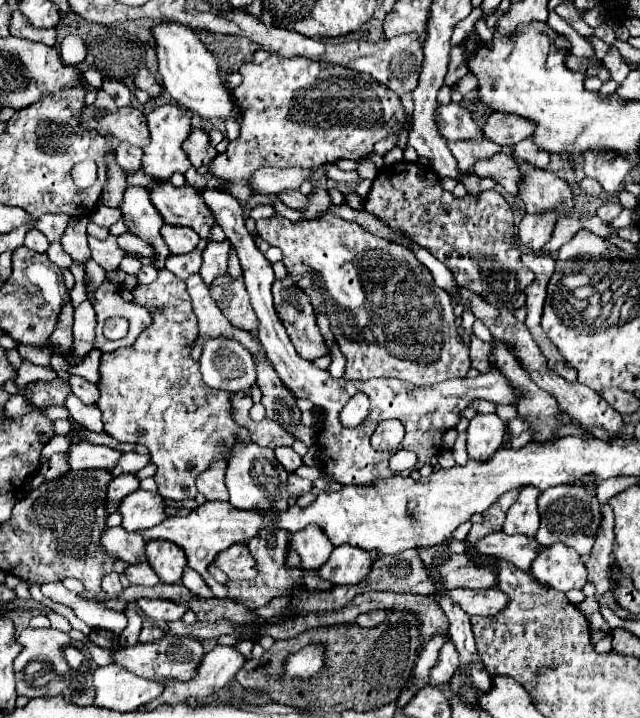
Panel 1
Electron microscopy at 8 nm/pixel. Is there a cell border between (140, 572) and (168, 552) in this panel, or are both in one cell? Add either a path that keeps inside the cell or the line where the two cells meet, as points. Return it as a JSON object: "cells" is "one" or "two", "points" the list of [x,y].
{"cells":"two","points":[[146,560],[151,564],[151,567],[153,568],[153,571],[155,571],[155,573],[158,575],[160,582]]}

